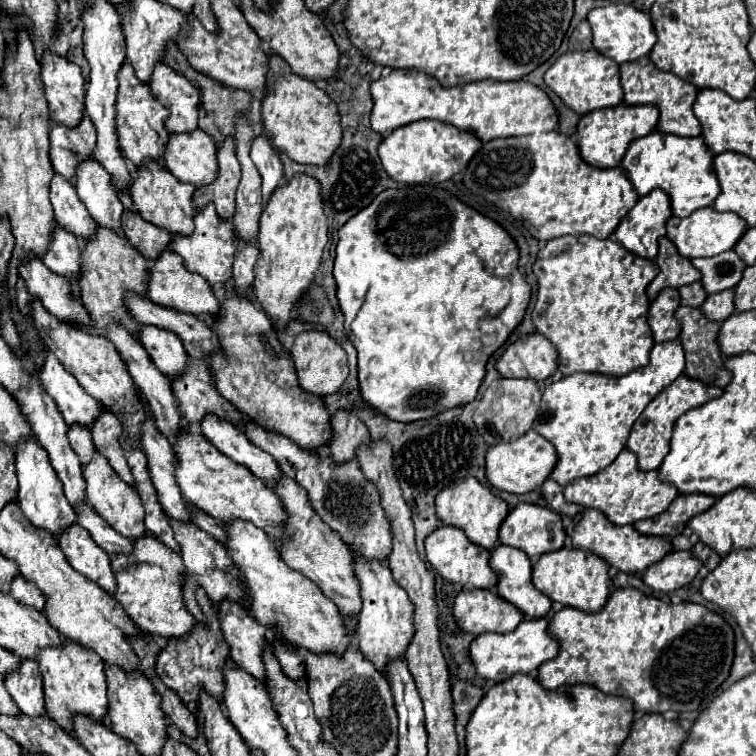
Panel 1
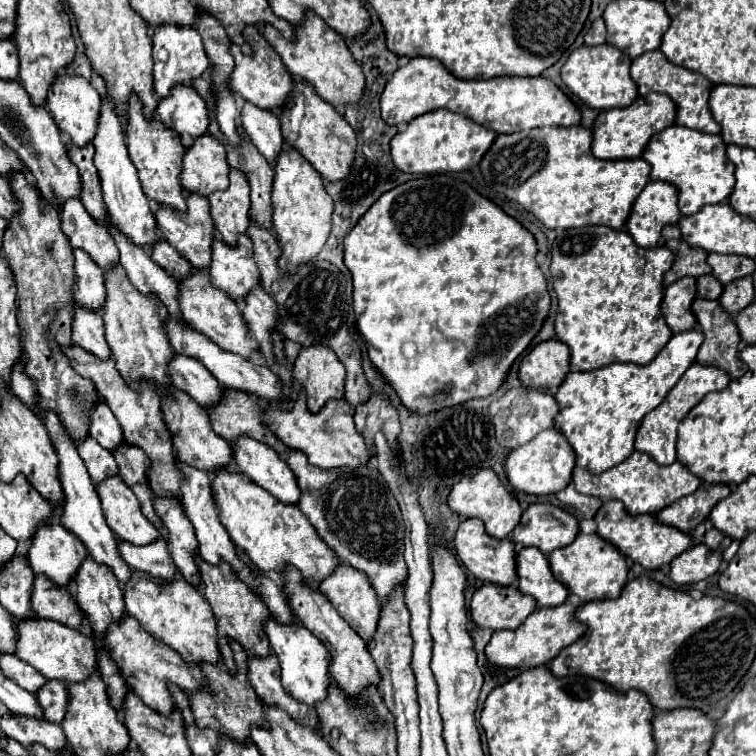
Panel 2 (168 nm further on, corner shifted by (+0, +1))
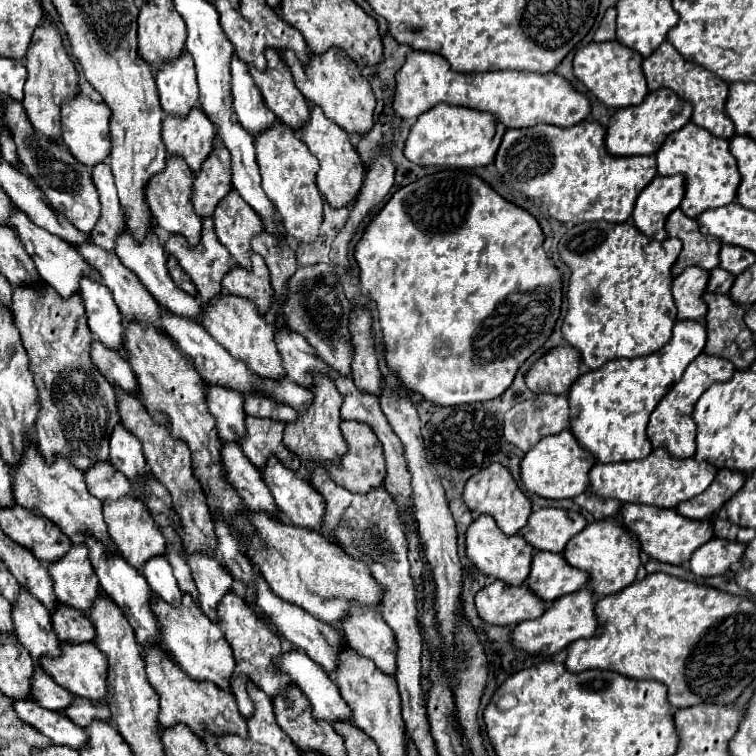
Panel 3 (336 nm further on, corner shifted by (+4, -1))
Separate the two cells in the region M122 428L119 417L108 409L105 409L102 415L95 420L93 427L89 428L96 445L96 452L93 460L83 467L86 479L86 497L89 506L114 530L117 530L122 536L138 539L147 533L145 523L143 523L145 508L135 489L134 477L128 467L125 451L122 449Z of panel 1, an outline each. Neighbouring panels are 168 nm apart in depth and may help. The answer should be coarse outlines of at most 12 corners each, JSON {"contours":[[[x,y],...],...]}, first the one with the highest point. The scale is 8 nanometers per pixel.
{"contours":[[[105,409],[89,428],[96,451],[135,488],[122,423]],[[96,451],[83,467],[87,503],[122,536],[141,538],[135,488]]]}

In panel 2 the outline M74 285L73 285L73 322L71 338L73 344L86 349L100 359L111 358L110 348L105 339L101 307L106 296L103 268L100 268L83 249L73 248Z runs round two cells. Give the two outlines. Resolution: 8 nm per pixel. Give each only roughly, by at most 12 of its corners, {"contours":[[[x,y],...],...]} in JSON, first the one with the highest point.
{"contours":[[[73,248],[74,302],[101,310],[103,268]],[[73,303],[73,344],[111,358],[101,310]]]}

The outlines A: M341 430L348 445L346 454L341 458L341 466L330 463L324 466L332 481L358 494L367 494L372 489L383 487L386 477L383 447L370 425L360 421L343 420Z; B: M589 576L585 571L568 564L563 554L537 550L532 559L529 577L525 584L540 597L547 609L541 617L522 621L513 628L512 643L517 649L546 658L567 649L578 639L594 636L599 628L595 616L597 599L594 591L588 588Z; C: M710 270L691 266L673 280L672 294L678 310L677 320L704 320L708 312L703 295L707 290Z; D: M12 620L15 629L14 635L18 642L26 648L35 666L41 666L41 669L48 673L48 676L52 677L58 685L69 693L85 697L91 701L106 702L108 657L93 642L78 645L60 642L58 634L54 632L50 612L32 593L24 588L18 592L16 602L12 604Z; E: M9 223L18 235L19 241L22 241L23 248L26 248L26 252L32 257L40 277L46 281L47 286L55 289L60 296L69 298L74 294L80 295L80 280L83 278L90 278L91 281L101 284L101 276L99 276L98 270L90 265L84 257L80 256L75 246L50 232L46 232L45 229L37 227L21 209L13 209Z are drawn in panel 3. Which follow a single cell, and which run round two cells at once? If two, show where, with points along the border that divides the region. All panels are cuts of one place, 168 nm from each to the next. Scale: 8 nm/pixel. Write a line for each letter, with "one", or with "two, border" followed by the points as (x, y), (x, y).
A: one
B: two, border (586, 586), (558, 596), (547, 606)
C: one
D: two, border (62, 642), (58, 655), (55, 657), (44, 656), (40, 660), (41, 665)
E: one

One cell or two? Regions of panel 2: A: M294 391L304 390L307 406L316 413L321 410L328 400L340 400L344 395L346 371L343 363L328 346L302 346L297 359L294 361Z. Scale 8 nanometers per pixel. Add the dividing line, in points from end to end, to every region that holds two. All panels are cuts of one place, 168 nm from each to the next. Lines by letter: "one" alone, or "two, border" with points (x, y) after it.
A: one

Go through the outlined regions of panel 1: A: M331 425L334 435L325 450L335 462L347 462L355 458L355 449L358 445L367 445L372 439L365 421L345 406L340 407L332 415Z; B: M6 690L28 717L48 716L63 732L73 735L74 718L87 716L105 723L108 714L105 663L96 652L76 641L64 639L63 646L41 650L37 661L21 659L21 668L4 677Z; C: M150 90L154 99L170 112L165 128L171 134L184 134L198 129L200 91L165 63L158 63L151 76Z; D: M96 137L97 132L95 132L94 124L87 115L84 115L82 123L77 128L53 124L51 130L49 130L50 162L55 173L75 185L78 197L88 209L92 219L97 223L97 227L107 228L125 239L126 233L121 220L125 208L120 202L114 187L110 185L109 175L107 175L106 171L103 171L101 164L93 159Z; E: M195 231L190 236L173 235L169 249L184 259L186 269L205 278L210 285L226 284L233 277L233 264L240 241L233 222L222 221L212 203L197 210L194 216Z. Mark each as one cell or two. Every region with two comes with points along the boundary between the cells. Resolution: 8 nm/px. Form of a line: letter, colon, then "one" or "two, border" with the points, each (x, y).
A: one
B: two, border (37, 660), (39, 672), (42, 676), (44, 704), (47, 714)
C: one
D: two, border (92, 157), (90, 156), (77, 167), (74, 174), (74, 183)
E: one

